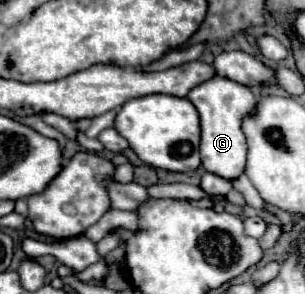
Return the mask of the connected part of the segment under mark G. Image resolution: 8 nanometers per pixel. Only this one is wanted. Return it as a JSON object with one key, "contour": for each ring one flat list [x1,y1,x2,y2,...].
{"contour":[[214,75,208,81,192,87,188,99,194,103,194,107,200,113,200,123,202,123,200,157,202,157,204,169,212,171,224,179,236,179,240,173,244,173,246,151,248,151,246,137,244,137,240,125,246,115,254,113,256,97,252,95,252,91,248,87,240,87,240,83]]}

